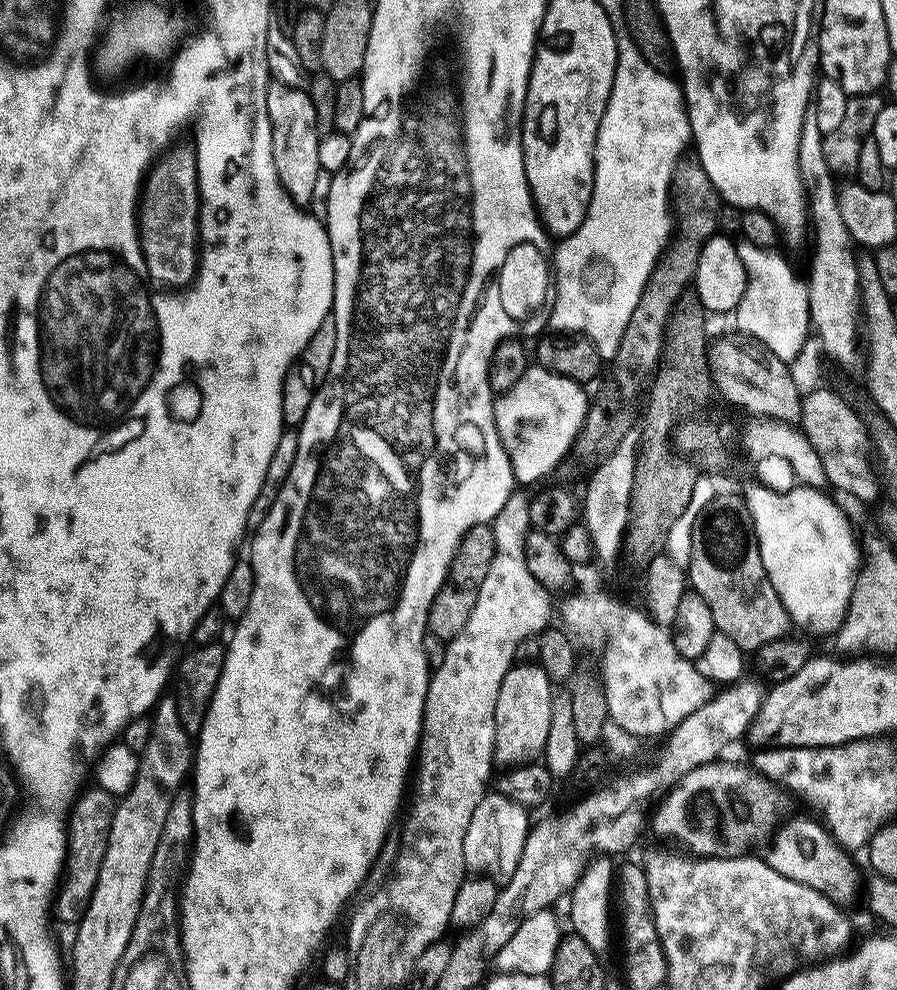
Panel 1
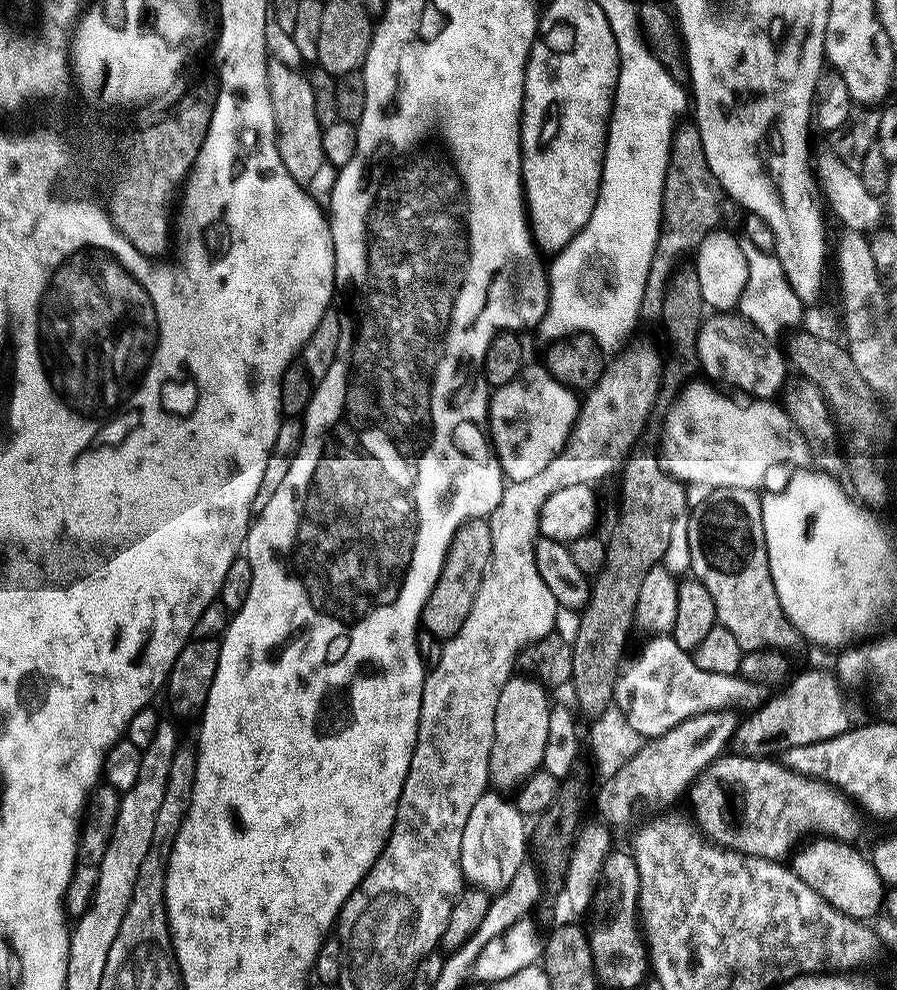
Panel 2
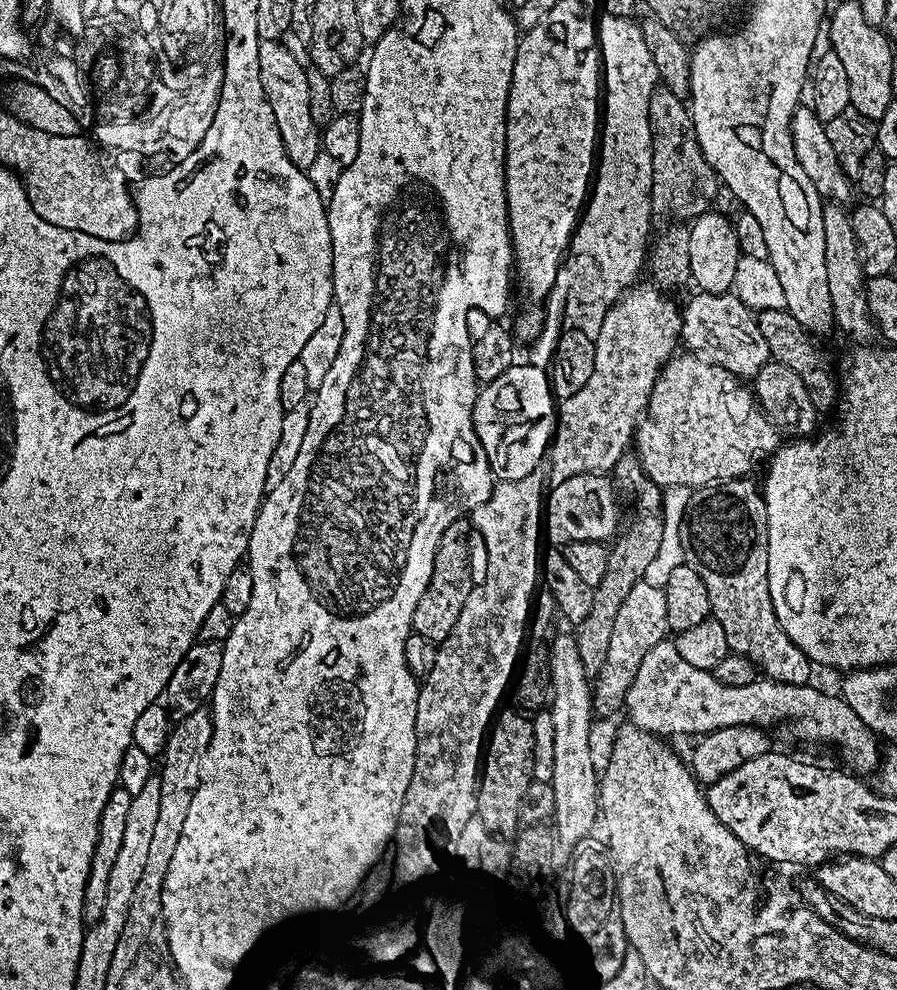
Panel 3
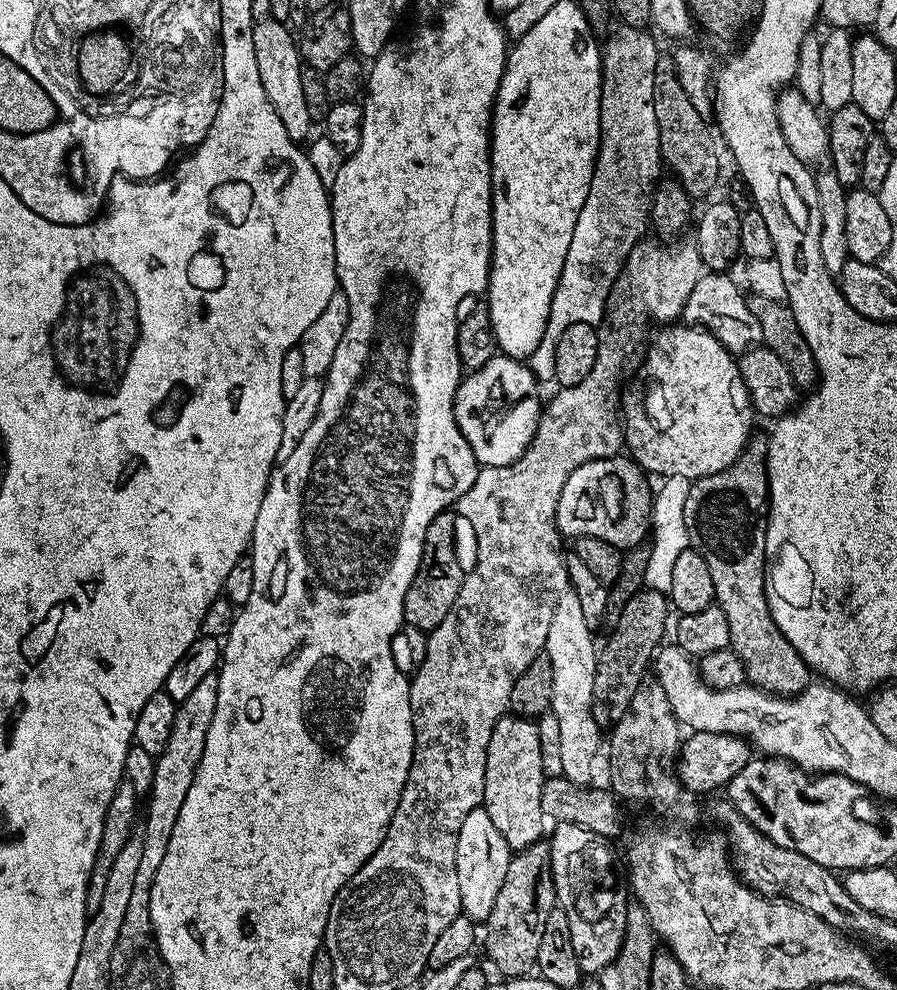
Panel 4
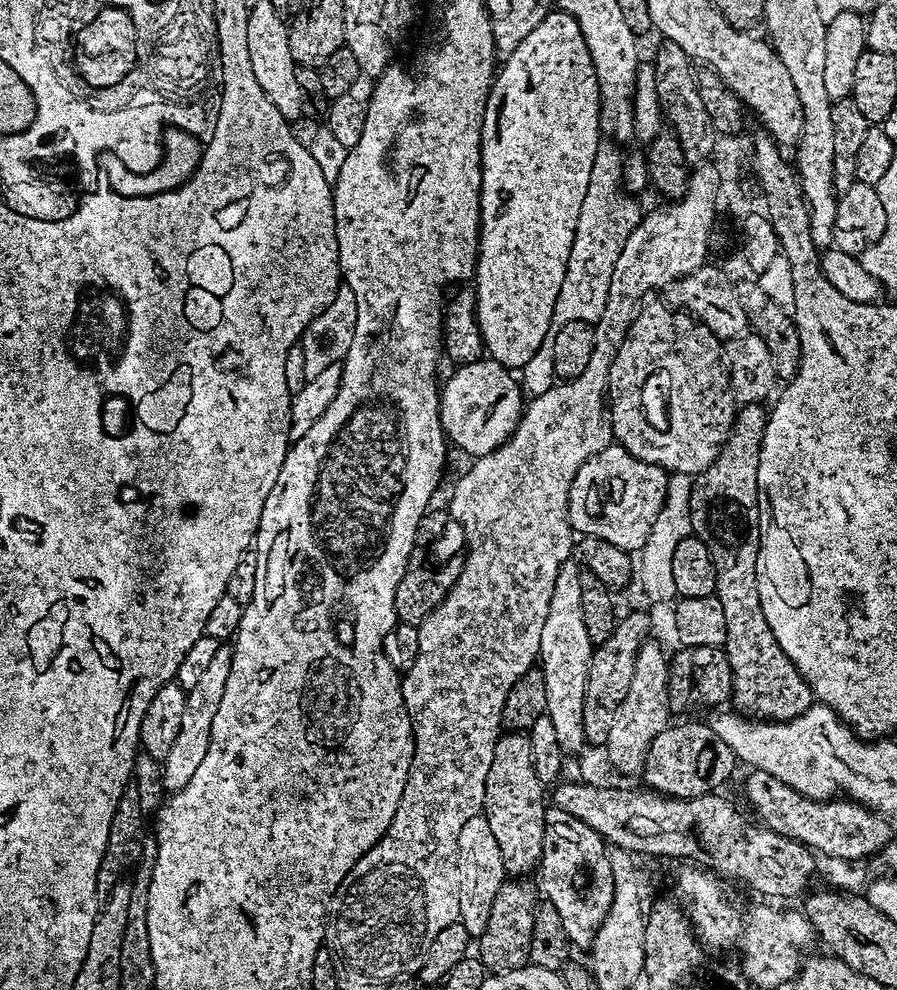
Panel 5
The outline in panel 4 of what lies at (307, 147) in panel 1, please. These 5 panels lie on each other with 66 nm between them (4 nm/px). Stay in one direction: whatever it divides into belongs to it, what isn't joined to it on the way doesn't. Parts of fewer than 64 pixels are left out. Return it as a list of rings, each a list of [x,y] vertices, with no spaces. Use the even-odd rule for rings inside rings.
[[[271,18],[257,20],[254,26],[254,58],[258,61],[262,90],[266,90],[270,106],[274,106],[274,114],[282,118],[282,126],[286,126],[286,134],[290,134],[292,140],[304,142],[309,139],[308,131],[314,128],[314,121],[310,118],[310,110],[306,110],[306,98],[302,94],[302,57],[298,40],[288,33],[288,28],[287,23]]]

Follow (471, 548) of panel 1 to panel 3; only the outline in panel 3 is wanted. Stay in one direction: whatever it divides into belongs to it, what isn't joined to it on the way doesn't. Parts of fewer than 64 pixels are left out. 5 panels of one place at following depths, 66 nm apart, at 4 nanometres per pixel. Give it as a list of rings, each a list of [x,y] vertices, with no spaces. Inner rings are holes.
[[[463,519],[455,520],[450,526],[446,526],[436,546],[434,568],[428,581],[428,588],[414,606],[412,631],[415,635],[439,642],[452,633],[454,622],[458,622],[458,614],[462,614],[462,606],[474,587],[472,560],[468,557],[468,532],[470,533],[469,525]]]

